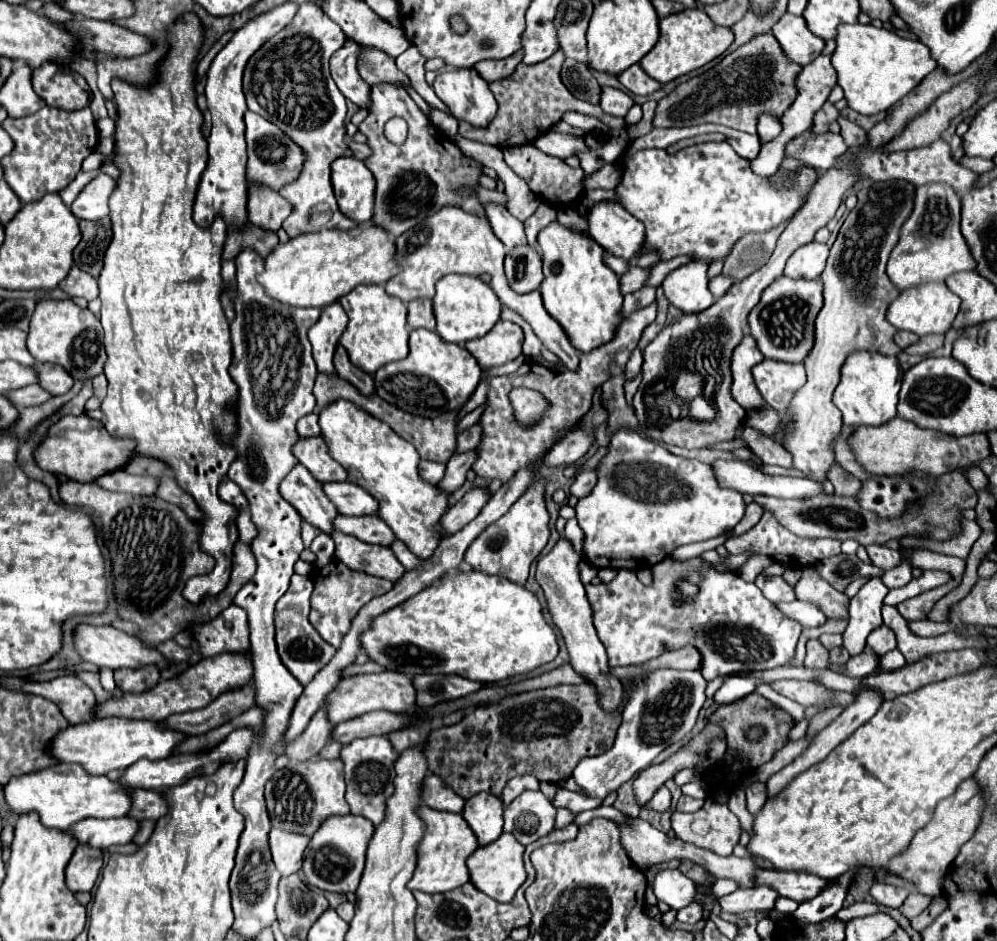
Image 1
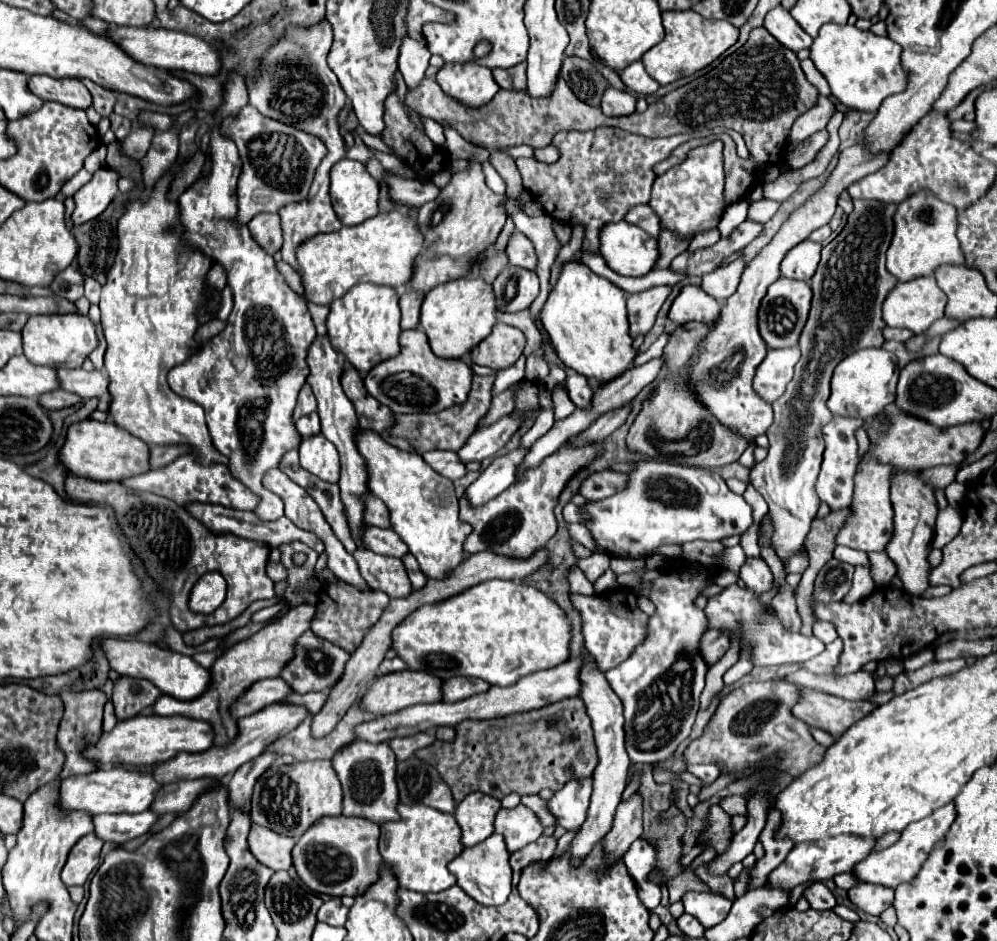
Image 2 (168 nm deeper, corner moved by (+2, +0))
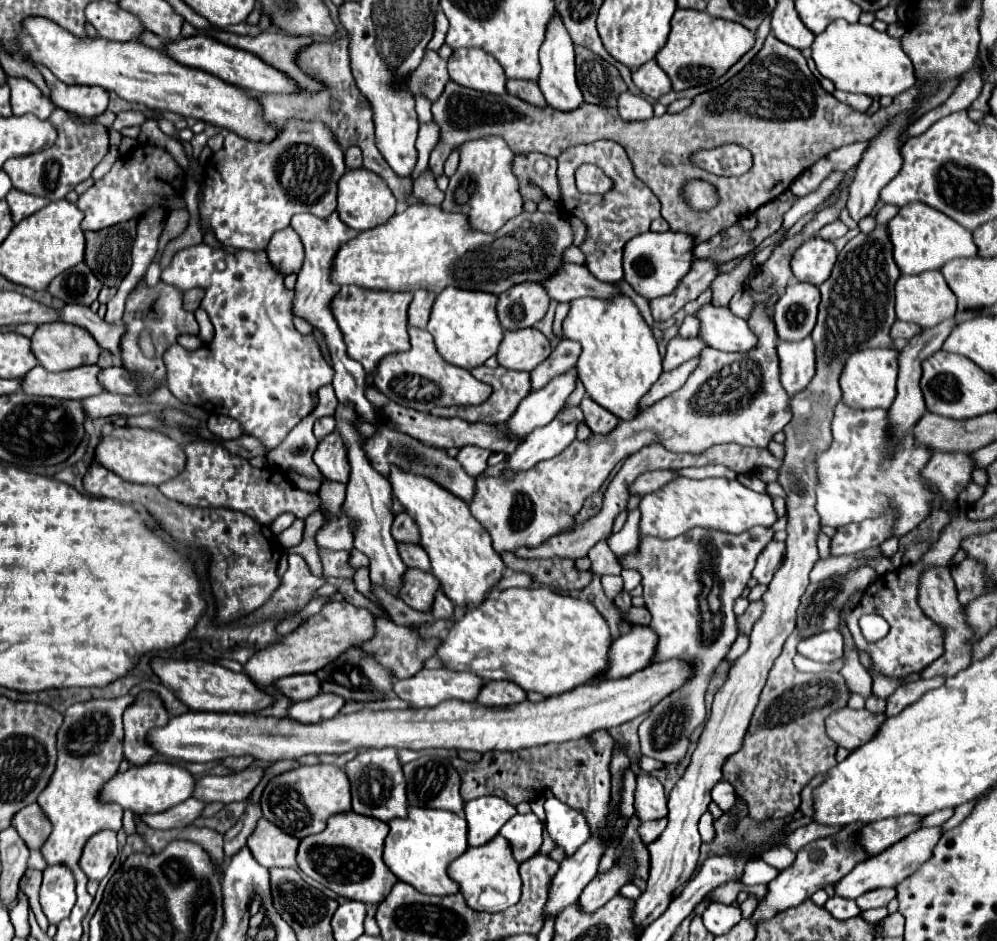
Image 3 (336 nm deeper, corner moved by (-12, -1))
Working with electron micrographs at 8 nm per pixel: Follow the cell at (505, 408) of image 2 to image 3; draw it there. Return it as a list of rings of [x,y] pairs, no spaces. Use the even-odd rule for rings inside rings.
[[[564,337],[560,343],[554,345],[554,351],[550,353],[548,361],[544,361],[540,367],[536,367],[536,371],[530,373],[532,389],[544,387],[552,377],[562,375],[564,371],[568,371],[568,367],[574,367],[578,357],[580,357],[580,343]]]

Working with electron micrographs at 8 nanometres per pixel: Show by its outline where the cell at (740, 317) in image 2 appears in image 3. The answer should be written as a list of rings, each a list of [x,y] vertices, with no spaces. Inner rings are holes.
[[[848,189],[838,201],[816,213],[800,235],[788,237],[772,257],[756,267],[744,281],[744,289],[754,297],[756,309],[748,321],[758,337],[756,351],[748,353],[724,353],[706,347],[700,355],[700,365],[680,391],[660,399],[646,411],[642,411],[632,423],[618,423],[608,435],[590,435],[588,441],[572,441],[560,455],[536,463],[528,471],[518,471],[512,477],[500,473],[494,477],[476,477],[476,499],[470,503],[472,515],[484,525],[492,537],[492,547],[502,551],[514,551],[516,547],[538,547],[544,539],[572,527],[576,513],[582,509],[586,497],[596,493],[606,481],[610,469],[642,447],[660,443],[672,453],[704,453],[718,443],[736,443],[744,447],[768,447],[772,437],[782,431],[792,419],[790,397],[780,383],[780,367],[776,355],[778,335],[764,311],[764,301],[774,293],[780,293],[792,277],[790,259],[792,253],[810,237],[814,237],[824,225],[836,221],[844,209]]]

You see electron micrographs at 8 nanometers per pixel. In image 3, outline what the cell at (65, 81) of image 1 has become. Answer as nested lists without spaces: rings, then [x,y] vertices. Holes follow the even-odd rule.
[[[36,65],[50,87],[52,103],[56,107],[64,107],[80,117],[98,117],[108,109],[108,91],[102,87],[88,87],[88,85],[66,85],[50,73],[44,65]]]

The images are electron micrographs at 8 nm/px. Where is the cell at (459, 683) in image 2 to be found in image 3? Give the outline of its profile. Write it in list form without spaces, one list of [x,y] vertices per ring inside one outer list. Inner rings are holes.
[[[486,681],[476,701],[480,705],[506,707],[506,705],[516,705],[526,701],[526,691],[512,681]]]

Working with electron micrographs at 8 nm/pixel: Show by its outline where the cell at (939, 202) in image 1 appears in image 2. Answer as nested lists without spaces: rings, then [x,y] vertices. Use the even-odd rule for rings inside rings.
[[[920,190],[908,196],[894,214],[894,236],[888,248],[886,268],[900,282],[920,276],[932,276],[940,266],[964,264],[964,254],[956,238],[956,208],[940,200],[930,190]]]

